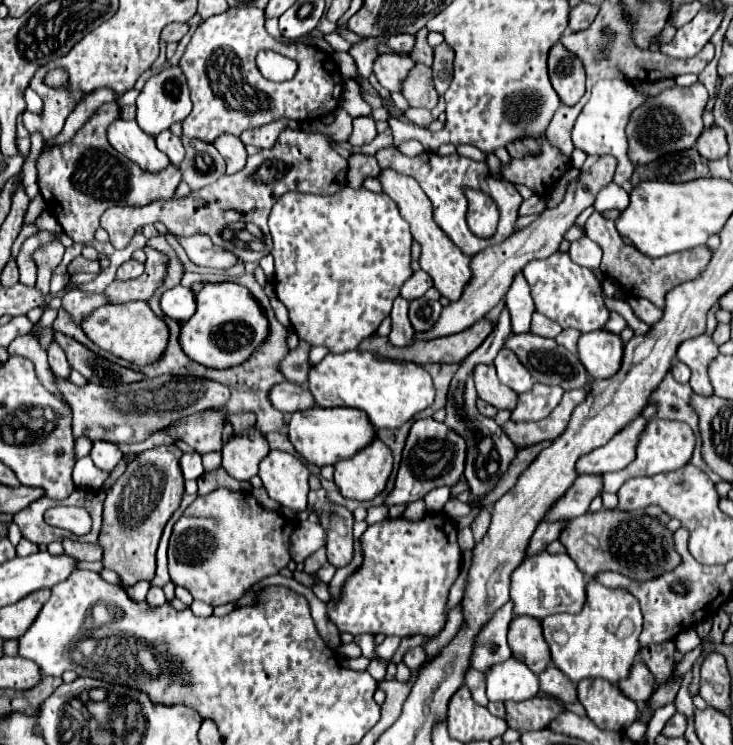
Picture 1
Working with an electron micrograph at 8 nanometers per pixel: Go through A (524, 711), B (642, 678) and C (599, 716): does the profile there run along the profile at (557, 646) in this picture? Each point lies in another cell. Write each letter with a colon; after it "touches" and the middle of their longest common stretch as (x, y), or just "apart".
A: apart
B: touches (628, 672)
C: touches (598, 677)

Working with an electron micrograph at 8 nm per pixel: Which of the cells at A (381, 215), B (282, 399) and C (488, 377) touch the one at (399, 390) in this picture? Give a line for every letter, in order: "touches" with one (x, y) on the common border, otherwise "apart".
A: touches (343, 351)
B: touches (311, 394)
C: apart

